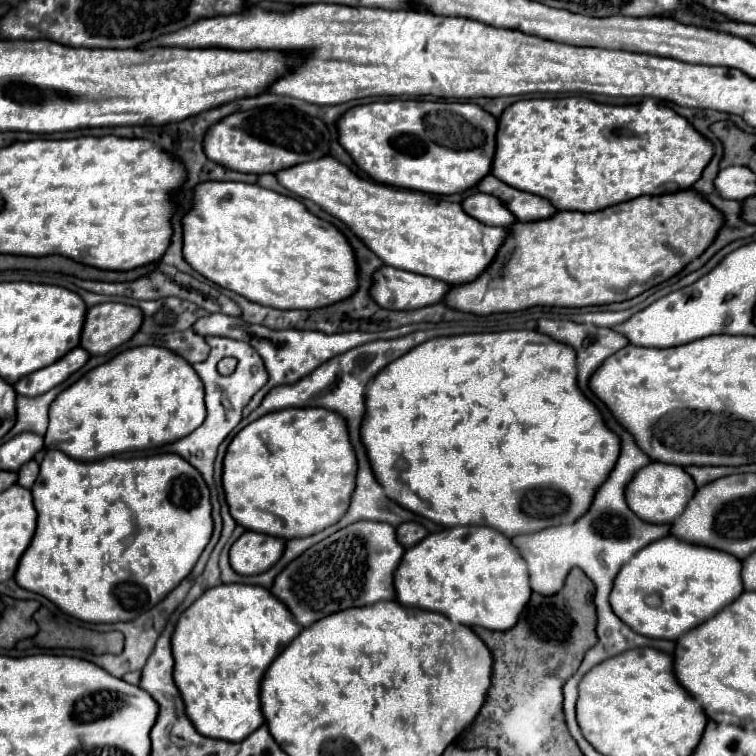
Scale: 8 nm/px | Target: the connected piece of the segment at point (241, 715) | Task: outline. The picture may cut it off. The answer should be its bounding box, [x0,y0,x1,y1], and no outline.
[173,584,301,742]

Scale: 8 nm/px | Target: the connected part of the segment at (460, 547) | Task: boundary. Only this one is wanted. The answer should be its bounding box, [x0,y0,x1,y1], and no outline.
[395,526,531,630]

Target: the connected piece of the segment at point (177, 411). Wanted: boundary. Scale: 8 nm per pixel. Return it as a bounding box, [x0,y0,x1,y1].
[47,346,205,462]

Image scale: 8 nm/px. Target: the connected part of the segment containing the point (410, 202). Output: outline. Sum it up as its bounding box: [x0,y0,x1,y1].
[277,156,507,284]

